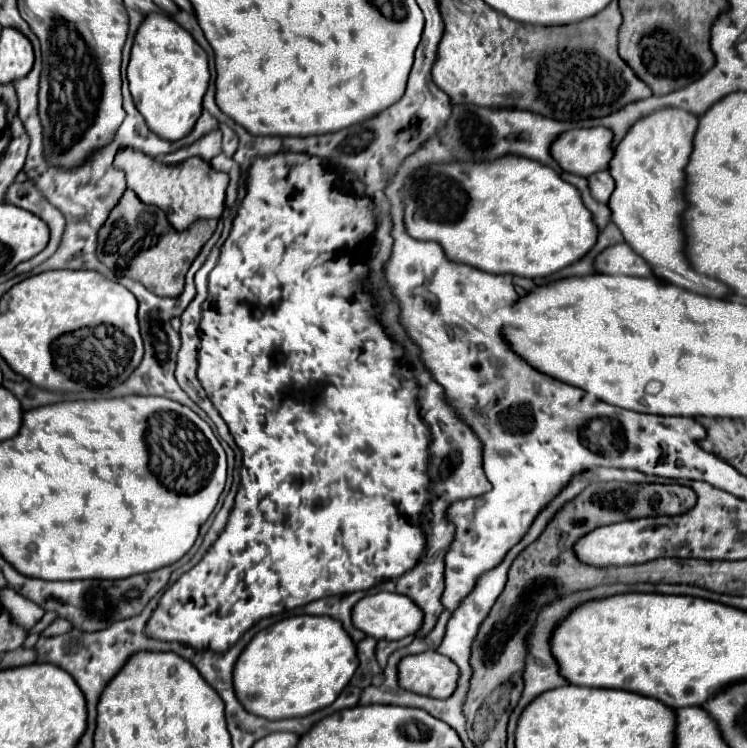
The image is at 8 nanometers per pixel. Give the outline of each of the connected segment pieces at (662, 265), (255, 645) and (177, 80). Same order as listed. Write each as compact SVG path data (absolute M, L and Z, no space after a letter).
M663 108L637 120L613 150L609 172L615 180L615 192L607 206L625 242L649 262L657 278L693 292L725 298L731 290L689 268L681 234L681 212L685 210L685 198L681 198L685 184L683 168L689 162L695 130L697 116L681 108Z
M289 616L257 632L239 654L233 668L233 686L237 700L249 714L283 720L313 714L337 700L357 670L357 650L343 626L329 616Z
M151 12L139 24L131 48L127 78L137 110L157 136L179 140L191 132L201 114L201 100L209 84L207 54L169 14Z

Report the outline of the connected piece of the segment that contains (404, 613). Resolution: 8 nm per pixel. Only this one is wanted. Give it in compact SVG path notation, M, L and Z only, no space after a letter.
M377 592L371 596L361 598L353 606L353 624L367 636L373 636L375 640L401 640L405 636L411 636L421 628L423 612L407 598L401 594L391 594L391 592Z

